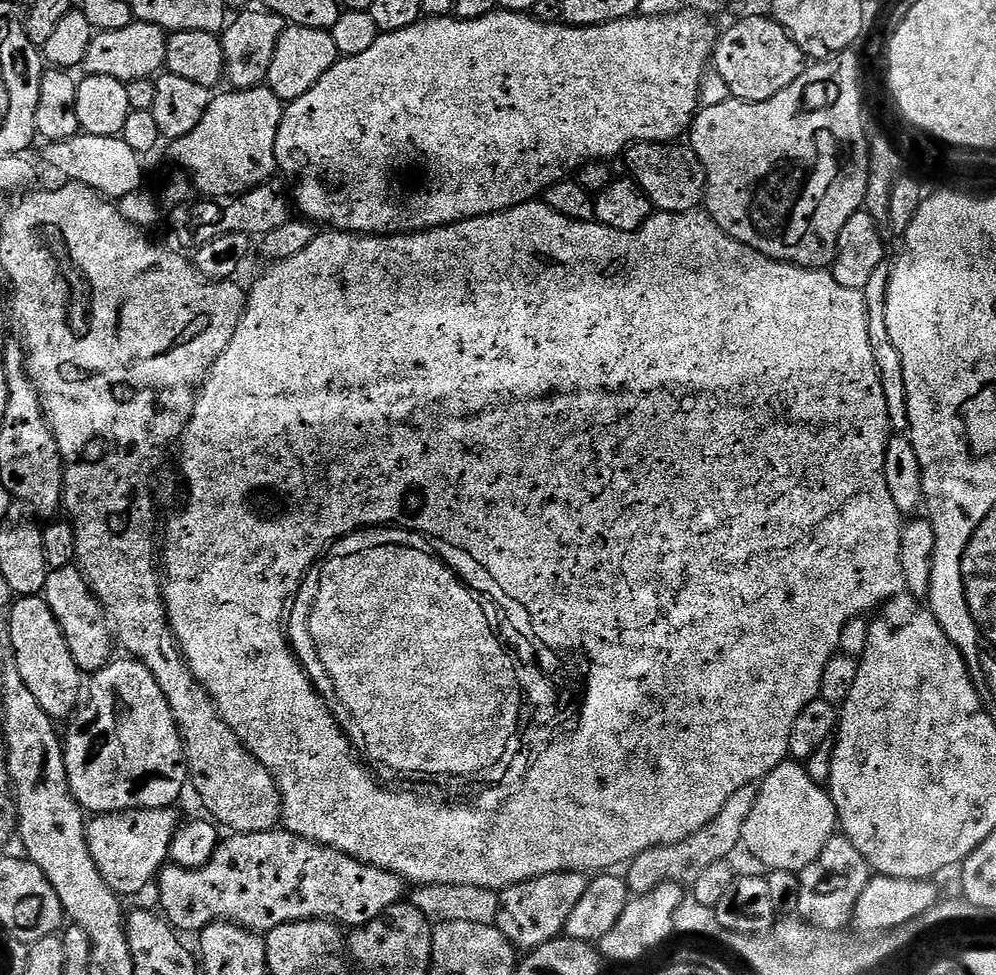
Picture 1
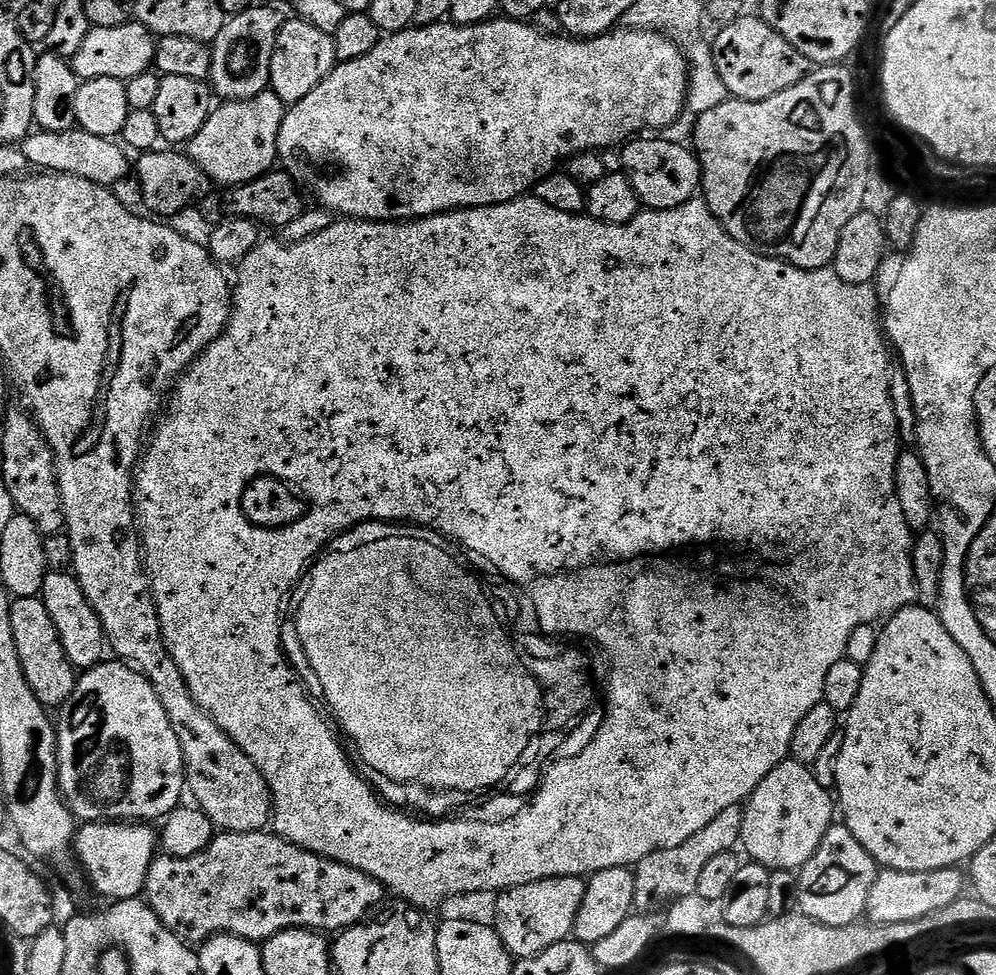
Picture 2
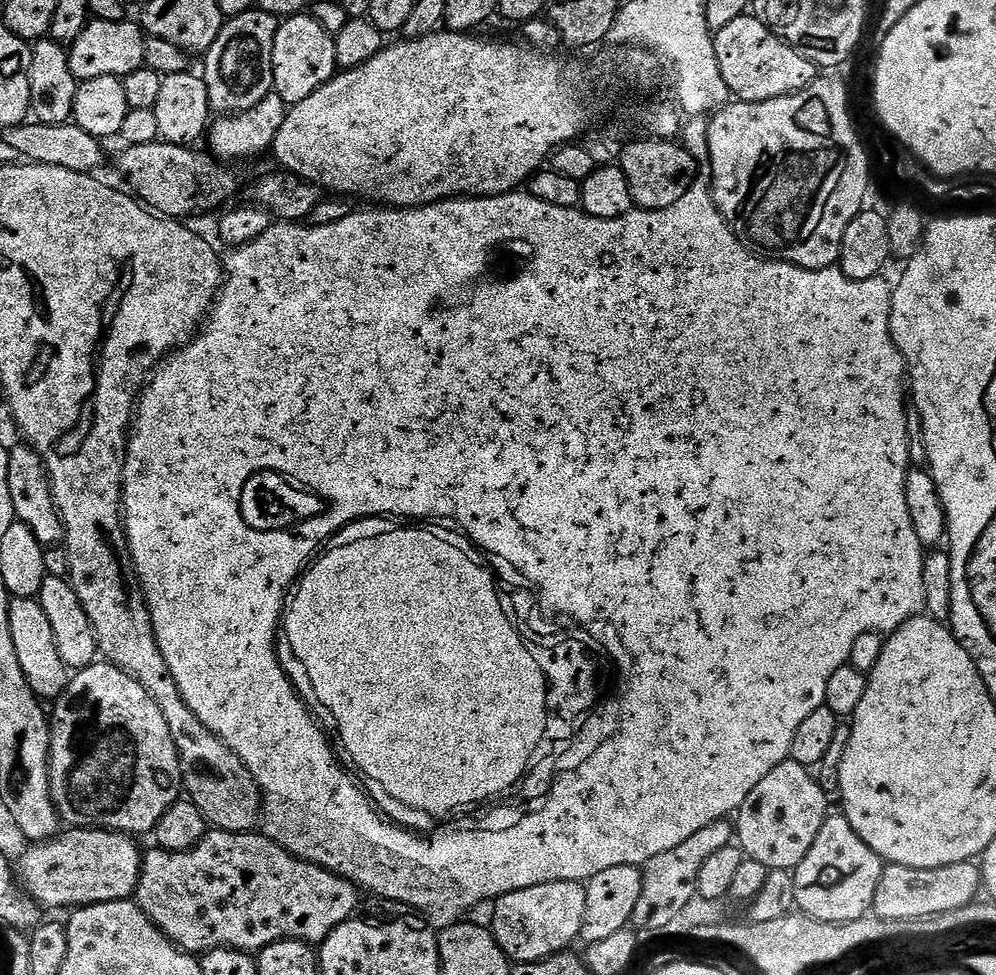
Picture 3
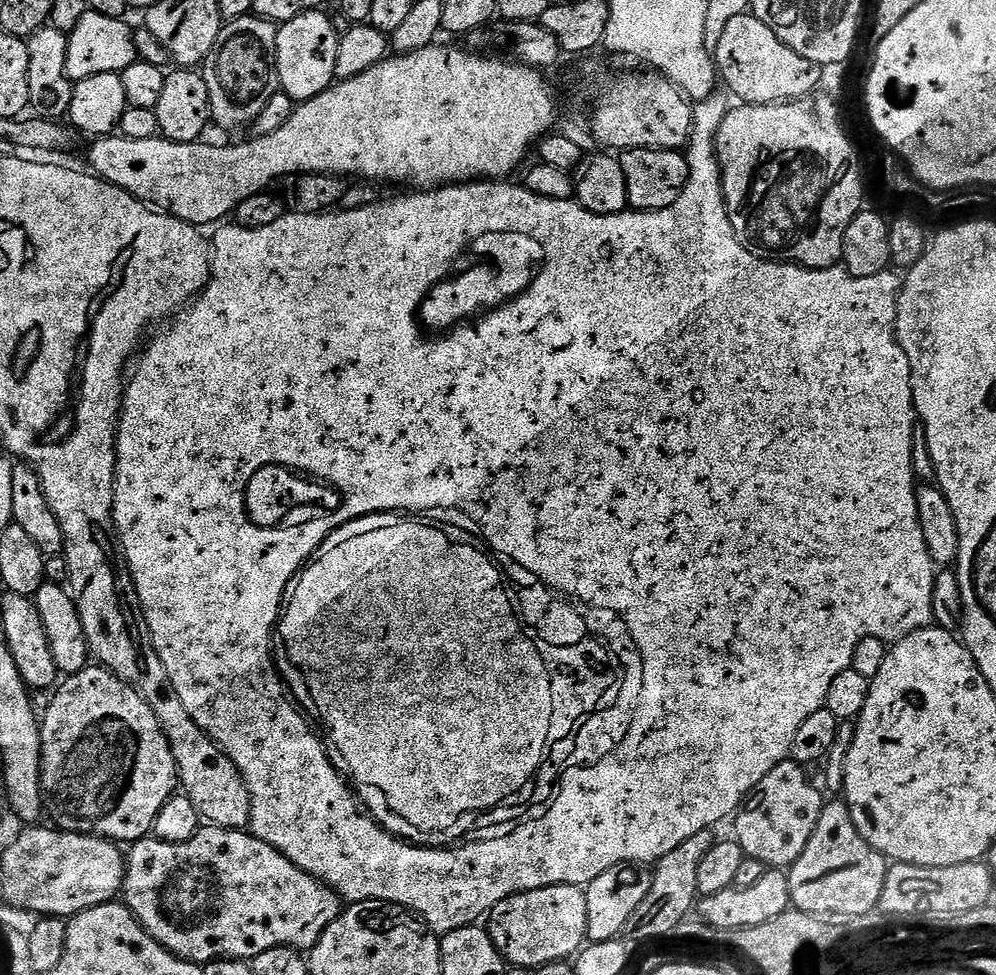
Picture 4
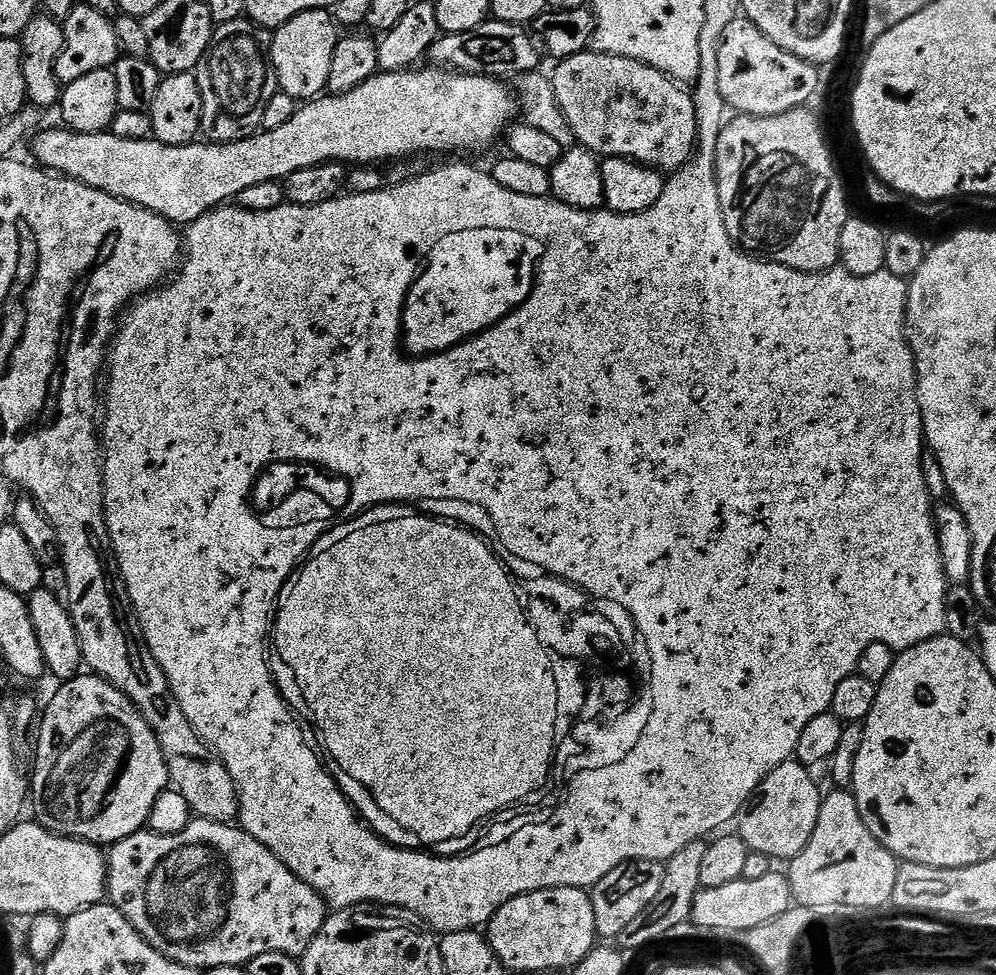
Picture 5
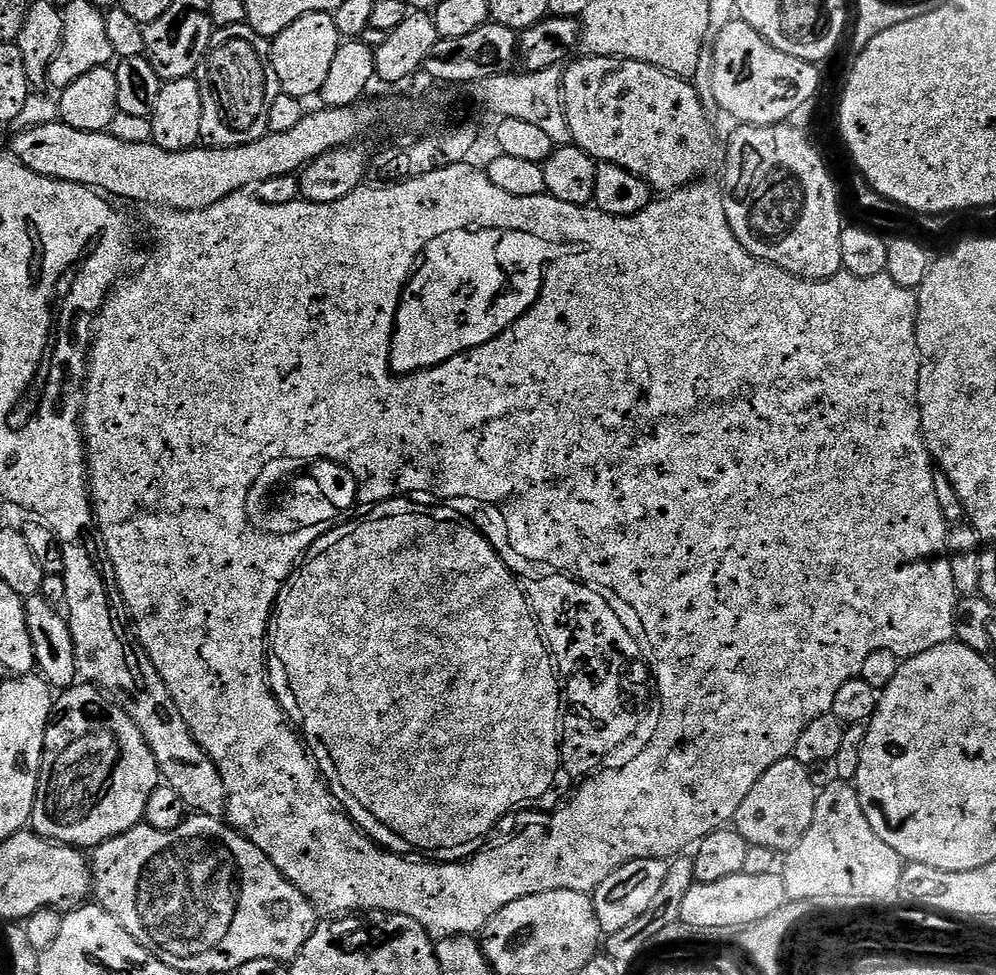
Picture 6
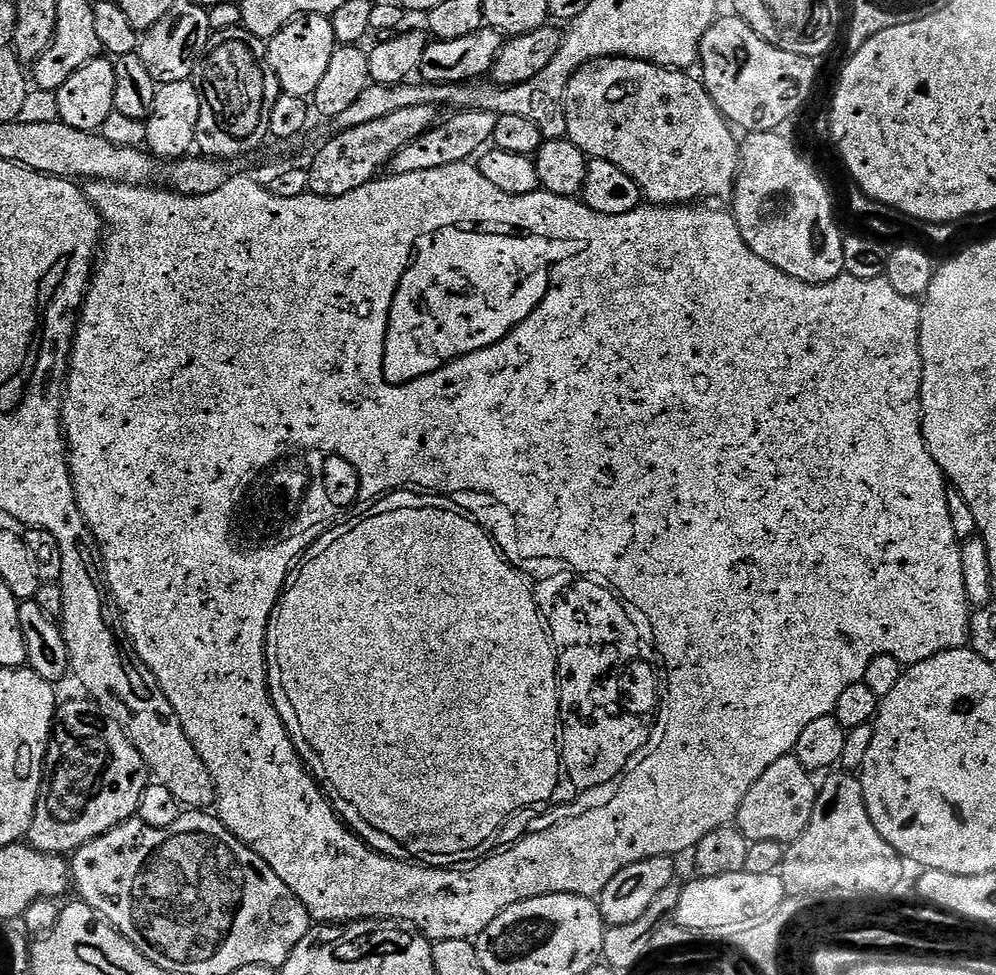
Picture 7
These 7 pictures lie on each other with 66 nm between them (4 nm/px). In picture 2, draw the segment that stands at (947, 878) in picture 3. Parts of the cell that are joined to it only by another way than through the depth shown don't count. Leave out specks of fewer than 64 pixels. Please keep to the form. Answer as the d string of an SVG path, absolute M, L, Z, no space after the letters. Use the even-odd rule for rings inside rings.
M959 867L925 872L903 872L893 868L877 871L874 886L870 886L870 898L866 902L867 919L874 924L914 922L938 910L946 910L946 906L965 895L966 876L960 871Z

